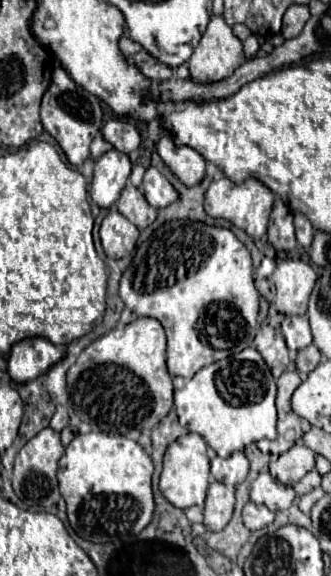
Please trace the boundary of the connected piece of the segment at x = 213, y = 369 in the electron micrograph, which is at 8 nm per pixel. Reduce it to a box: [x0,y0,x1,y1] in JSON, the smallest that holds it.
[175,347,277,457]

